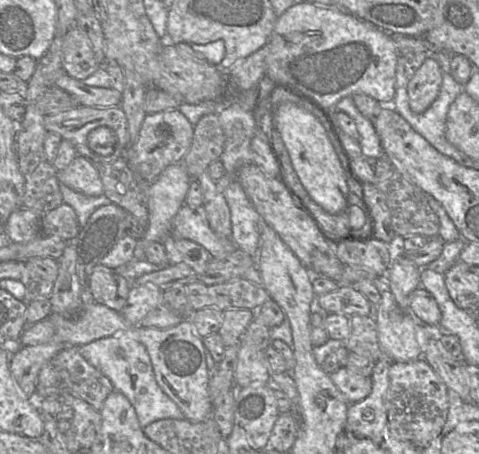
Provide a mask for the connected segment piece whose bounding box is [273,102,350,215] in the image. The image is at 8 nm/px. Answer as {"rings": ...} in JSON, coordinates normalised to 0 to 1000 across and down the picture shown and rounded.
{"rings":[[[595,225],[570,238],[570,278],[585,297],[610,366],[647,436],[687,471],[718,467],[727,456],[731,423],[720,379],[668,267],[620,229]]]}

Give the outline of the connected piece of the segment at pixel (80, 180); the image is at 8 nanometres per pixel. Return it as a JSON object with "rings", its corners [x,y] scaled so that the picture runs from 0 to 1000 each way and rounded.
{"rings":[[[159,344],[132,374],[119,379],[127,403],[182,432],[211,432],[215,403],[196,357]]]}

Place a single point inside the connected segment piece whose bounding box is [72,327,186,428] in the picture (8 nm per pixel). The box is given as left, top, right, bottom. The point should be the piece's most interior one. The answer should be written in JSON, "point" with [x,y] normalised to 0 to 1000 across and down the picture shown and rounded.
{"point":[242,786]}

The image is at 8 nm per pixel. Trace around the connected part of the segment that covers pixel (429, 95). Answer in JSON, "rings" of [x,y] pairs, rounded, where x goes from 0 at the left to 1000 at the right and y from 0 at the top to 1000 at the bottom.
{"rings":[[[891,119],[879,148],[852,176],[850,205],[856,240],[868,251],[887,247],[912,216],[921,181],[919,145]]]}

